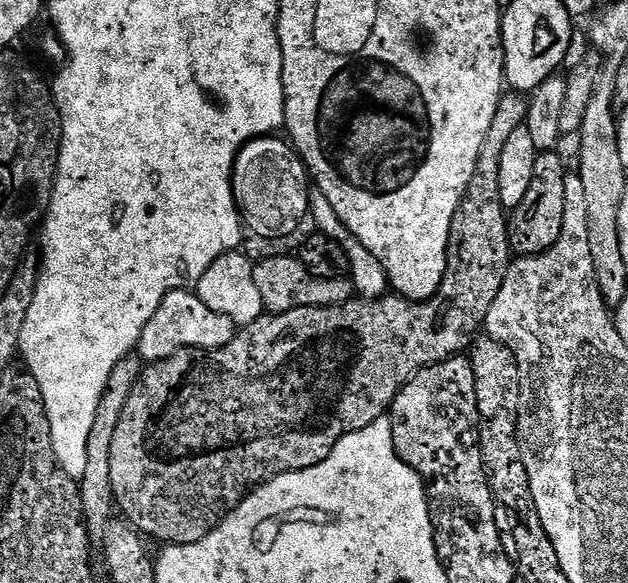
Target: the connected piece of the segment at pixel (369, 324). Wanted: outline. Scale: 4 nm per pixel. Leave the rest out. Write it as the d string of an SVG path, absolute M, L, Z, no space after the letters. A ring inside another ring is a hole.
M508 92L501 97L498 112L494 112L494 121L490 124L490 132L486 132L486 140L482 140L482 152L478 152L474 176L470 176L464 199L461 200L458 212L450 224L448 271L433 298L426 302L411 302L395 292L389 292L383 298L353 300L341 306L294 308L285 314L265 312L258 320L243 327L233 342L220 350L179 350L174 352L174 356L145 365L134 392L130 392L130 400L126 400L126 408L122 408L122 420L118 420L118 429L114 431L114 444L110 444L110 484L114 488L119 513L131 522L145 539L153 538L154 541L160 542L159 544L170 546L185 546L210 536L210 532L214 532L214 528L222 524L225 516L234 512L241 500L253 490L257 490L262 483L274 480L279 474L289 474L295 470L314 468L314 464L322 464L322 460L326 460L326 456L334 452L338 440L342 440L350 432L366 428L374 420L385 417L400 389L419 370L444 362L447 358L463 355L473 345L490 312L490 304L494 304L494 296L498 296L498 288L502 288L502 280L506 280L508 267L514 261L512 246L508 243L508 214L502 204L498 185L498 160L502 160L502 148L506 140L510 140L510 132L525 125L527 117L528 103L523 93Z

